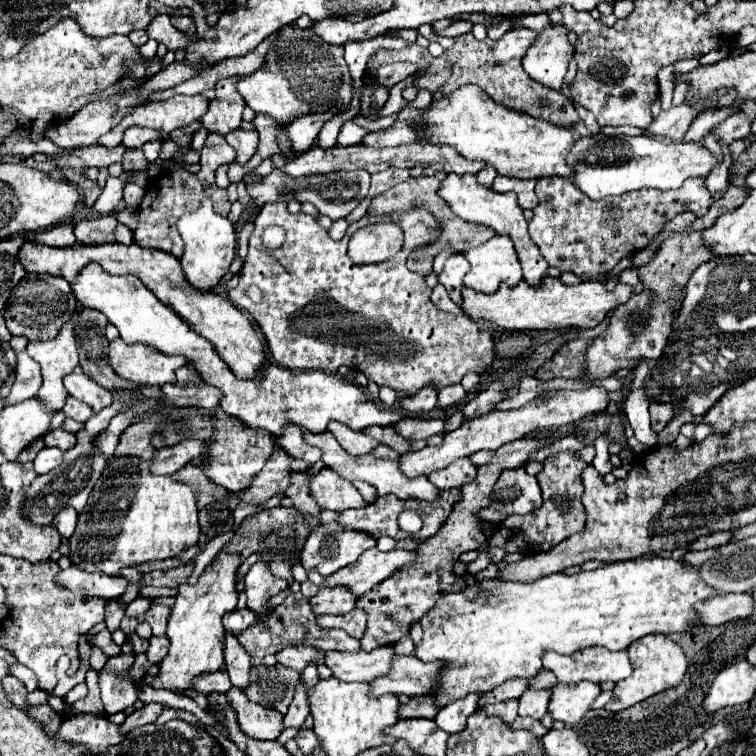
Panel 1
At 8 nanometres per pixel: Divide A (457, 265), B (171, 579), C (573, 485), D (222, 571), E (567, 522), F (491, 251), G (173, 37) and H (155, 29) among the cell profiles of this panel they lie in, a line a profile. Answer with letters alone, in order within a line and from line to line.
A
B
C E
D
F
G H

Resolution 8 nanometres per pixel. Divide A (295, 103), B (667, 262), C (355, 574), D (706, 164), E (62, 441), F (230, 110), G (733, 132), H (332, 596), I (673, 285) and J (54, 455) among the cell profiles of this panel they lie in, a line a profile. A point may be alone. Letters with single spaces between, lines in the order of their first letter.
A
B I
C
D
E
F
G
H
J

